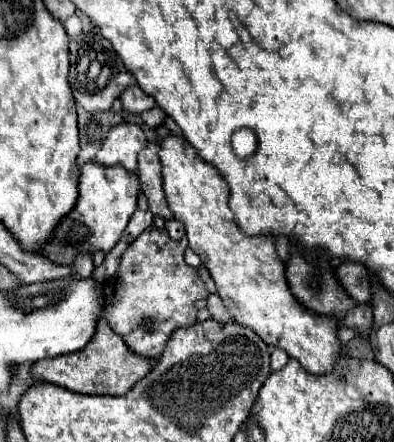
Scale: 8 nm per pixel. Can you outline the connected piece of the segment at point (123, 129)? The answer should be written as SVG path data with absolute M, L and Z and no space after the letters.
M137 123L113 125L105 137L95 161L99 165L121 165L129 171L137 169L137 153L147 145L147 135Z

